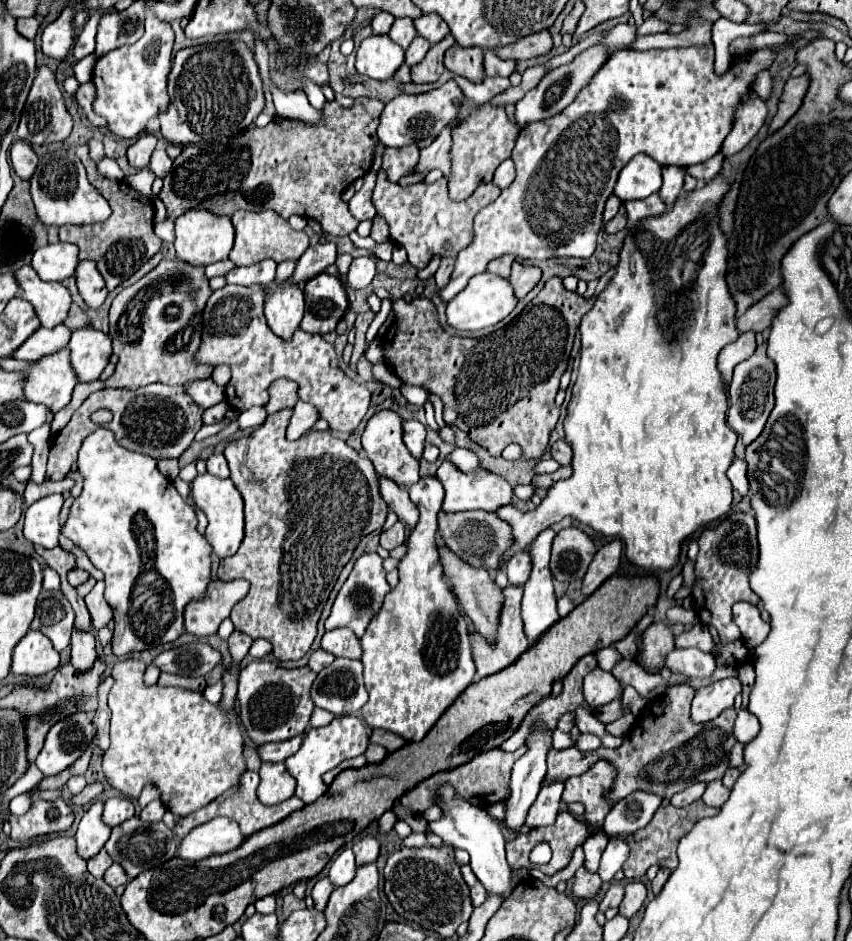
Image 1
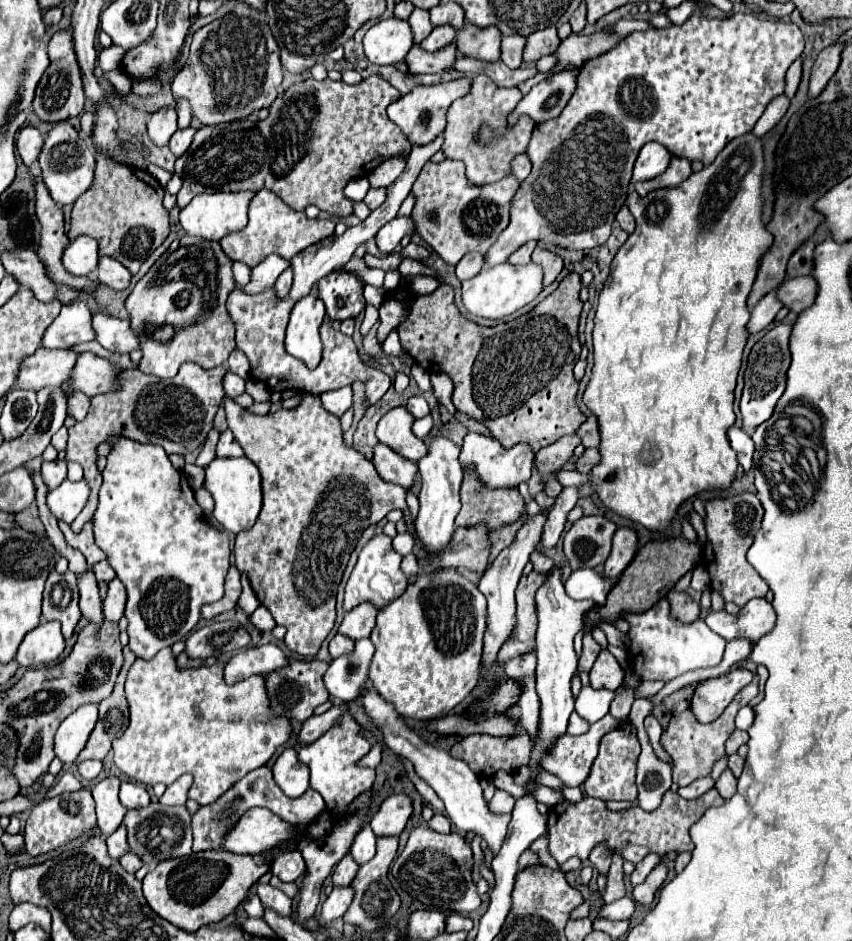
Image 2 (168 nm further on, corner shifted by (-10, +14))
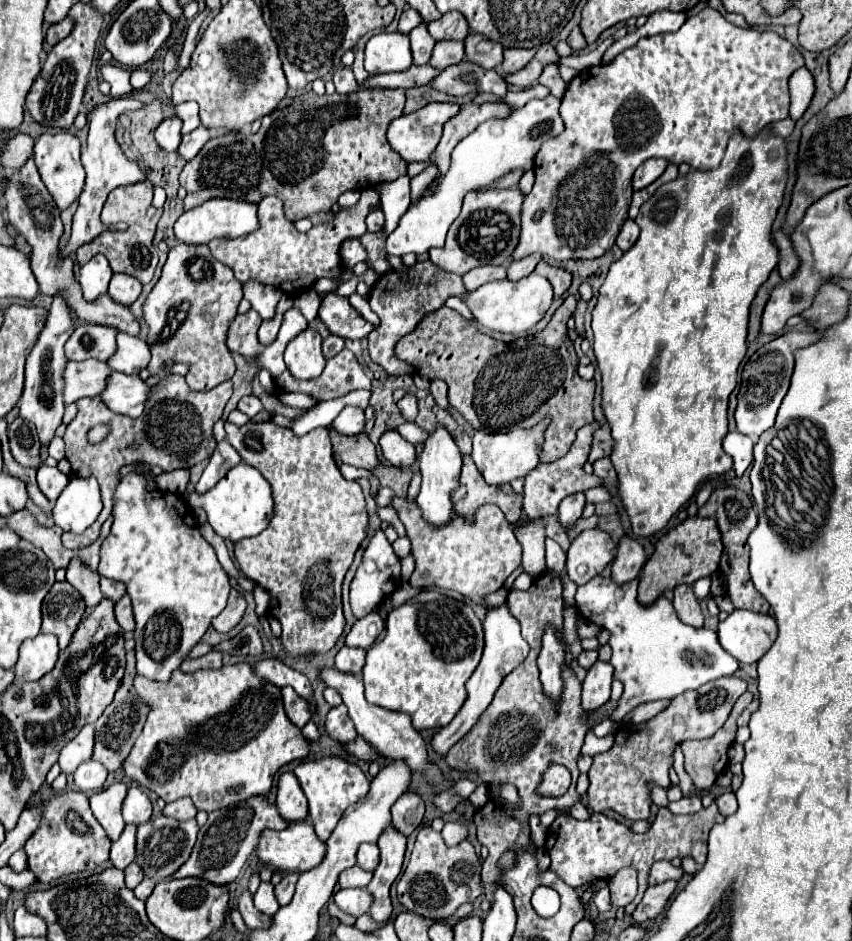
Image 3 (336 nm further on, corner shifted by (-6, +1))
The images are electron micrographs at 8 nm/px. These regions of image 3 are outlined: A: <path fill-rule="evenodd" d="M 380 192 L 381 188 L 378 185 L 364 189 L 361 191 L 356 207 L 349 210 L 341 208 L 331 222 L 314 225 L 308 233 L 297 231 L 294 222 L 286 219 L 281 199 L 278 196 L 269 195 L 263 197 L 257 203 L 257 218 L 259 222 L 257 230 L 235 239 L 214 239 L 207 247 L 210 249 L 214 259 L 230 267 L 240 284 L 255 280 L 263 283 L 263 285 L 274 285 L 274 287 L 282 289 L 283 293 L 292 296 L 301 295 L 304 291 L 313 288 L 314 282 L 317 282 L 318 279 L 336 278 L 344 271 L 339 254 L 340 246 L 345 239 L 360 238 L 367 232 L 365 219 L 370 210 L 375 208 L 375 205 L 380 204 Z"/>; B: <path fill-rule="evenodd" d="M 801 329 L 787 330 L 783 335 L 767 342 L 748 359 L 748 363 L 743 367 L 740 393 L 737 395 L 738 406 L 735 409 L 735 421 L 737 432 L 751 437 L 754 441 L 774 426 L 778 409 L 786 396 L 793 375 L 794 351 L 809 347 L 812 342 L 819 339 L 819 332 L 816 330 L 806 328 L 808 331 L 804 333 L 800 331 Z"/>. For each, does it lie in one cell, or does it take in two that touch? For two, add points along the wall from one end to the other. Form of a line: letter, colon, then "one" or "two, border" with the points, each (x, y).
A: one
B: one

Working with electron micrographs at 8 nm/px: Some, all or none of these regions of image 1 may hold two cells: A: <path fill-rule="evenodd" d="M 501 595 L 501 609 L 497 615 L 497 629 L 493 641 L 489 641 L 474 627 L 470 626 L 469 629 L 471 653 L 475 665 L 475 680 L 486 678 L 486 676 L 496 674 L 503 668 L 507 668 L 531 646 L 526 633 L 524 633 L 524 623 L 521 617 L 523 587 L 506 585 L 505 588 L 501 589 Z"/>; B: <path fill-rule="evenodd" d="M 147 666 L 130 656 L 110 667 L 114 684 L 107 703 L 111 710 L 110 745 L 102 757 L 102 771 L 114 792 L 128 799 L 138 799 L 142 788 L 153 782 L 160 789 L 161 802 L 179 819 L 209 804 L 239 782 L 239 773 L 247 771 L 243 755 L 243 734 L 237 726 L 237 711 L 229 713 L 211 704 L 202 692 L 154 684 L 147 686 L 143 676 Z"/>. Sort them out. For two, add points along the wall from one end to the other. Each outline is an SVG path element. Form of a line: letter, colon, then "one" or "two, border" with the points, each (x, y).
A: one
B: one

